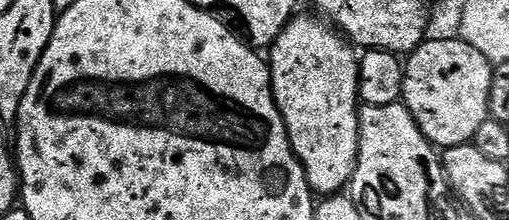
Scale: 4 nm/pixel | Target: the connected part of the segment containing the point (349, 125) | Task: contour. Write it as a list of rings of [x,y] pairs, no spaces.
[[[314,16],[292,17],[271,44],[271,90],[312,190],[335,195],[348,188],[359,158],[359,63],[356,50],[322,16]]]

